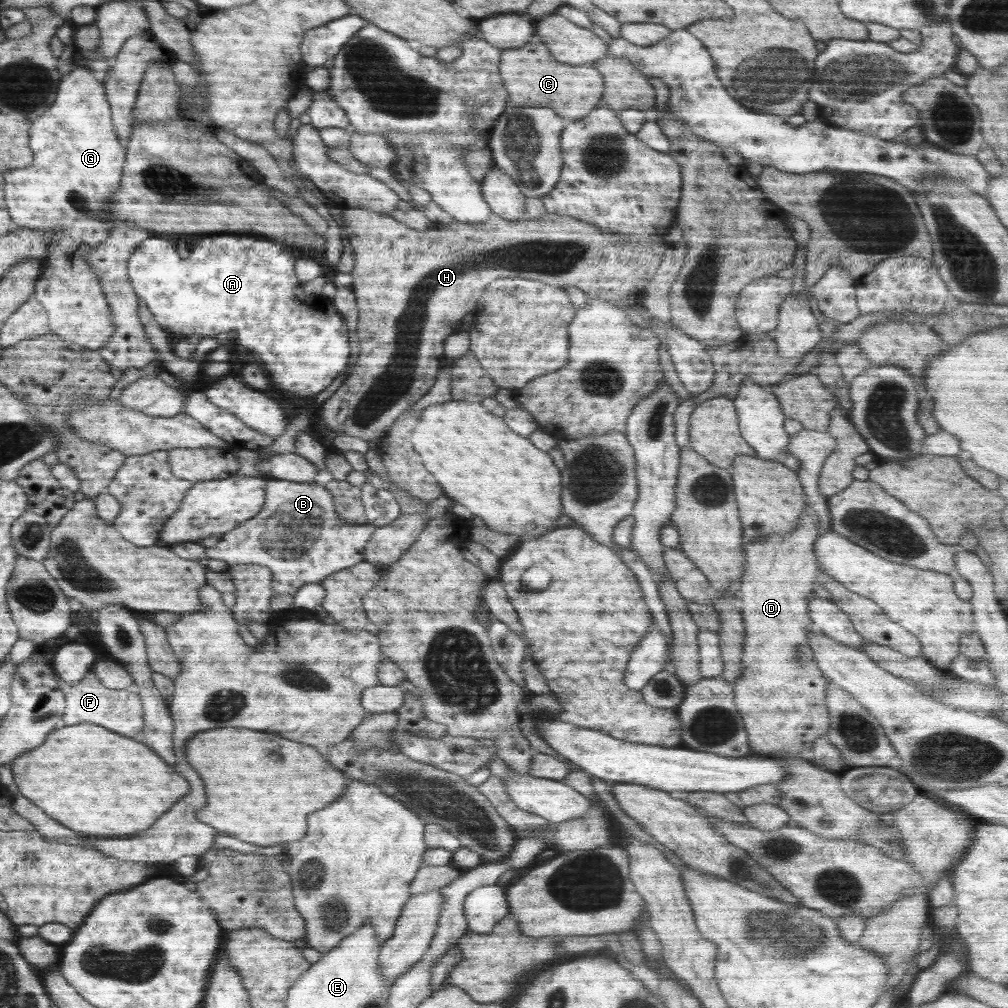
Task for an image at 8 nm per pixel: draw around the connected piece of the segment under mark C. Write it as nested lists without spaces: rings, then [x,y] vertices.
[[[526,44],[516,50],[504,50],[500,58],[500,76],[510,92],[508,106],[548,106],[558,116],[580,120],[600,106],[604,92],[603,76],[592,64],[558,64],[544,44]]]

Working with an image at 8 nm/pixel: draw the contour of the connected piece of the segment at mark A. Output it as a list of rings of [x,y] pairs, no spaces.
[[[152,234],[146,240],[143,240],[128,257],[128,279],[132,284],[132,289],[136,293],[139,301],[144,301],[144,305],[150,310],[156,319],[156,323],[166,331],[175,334],[198,334],[198,336],[216,336],[220,332],[226,330],[238,330],[238,340],[242,344],[242,348],[252,348],[254,352],[258,352],[258,360],[262,360],[262,368],[266,368],[266,374],[270,376],[270,380],[274,382],[274,386],[280,392],[296,392],[298,396],[314,397],[332,384],[332,380],[346,368],[348,362],[348,354],[350,354],[350,336],[348,336],[348,328],[346,328],[346,319],[333,306],[331,300],[326,300],[322,296],[311,296],[304,293],[302,282],[296,278],[294,274],[294,256],[292,256],[292,248],[288,244],[282,242],[272,242],[272,240],[264,240],[264,236],[255,236],[254,234],[222,234],[222,236],[206,236],[196,240],[194,248],[190,252],[190,256],[186,260],[182,260],[176,253],[176,245],[172,241],[161,238],[158,234]]]

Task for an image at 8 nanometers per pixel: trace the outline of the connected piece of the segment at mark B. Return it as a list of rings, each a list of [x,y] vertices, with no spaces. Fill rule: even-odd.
[[[267,478],[265,493],[264,506],[257,515],[242,522],[230,532],[221,535],[222,540],[218,544],[206,548],[208,559],[224,560],[230,566],[252,563],[267,566],[273,574],[271,587],[276,594],[276,599],[282,594],[296,594],[296,591],[305,584],[320,583],[327,576],[365,560],[364,548],[377,526],[368,522],[348,524],[339,519],[332,495],[325,485],[319,485],[316,482],[307,483]]]

